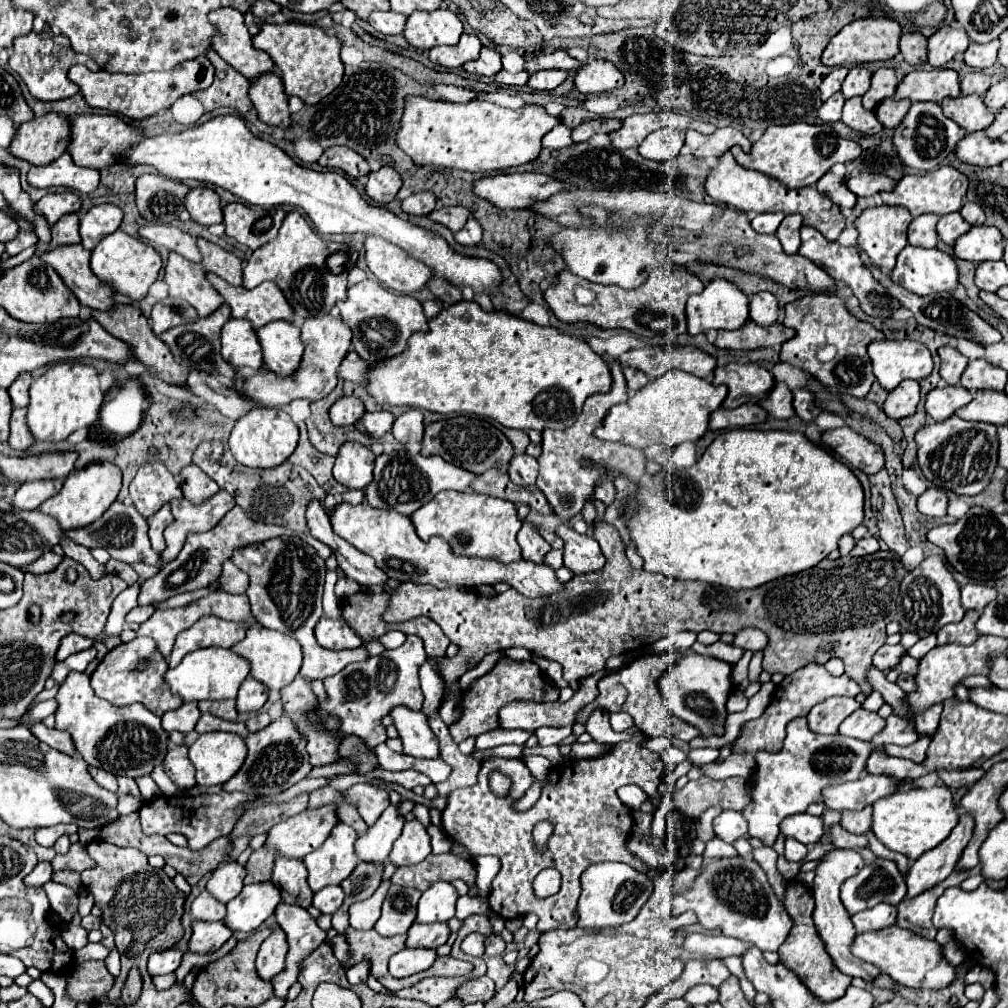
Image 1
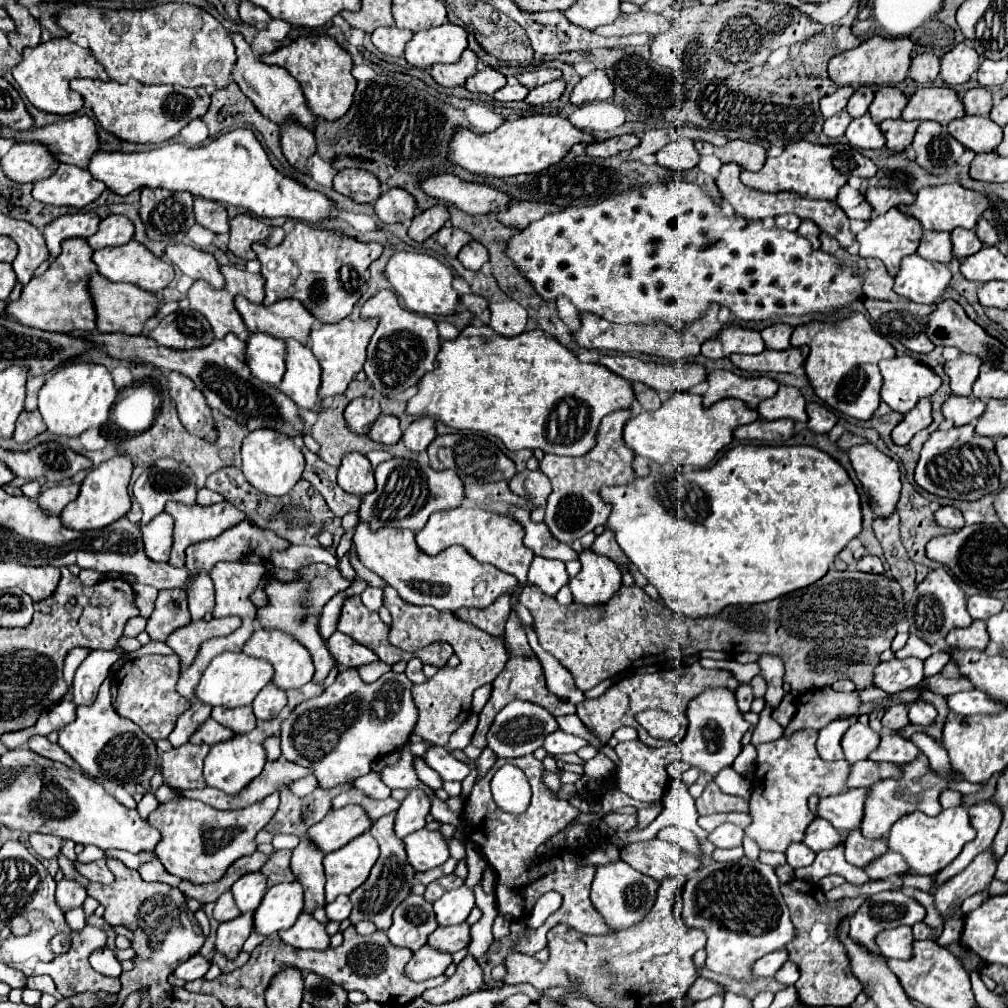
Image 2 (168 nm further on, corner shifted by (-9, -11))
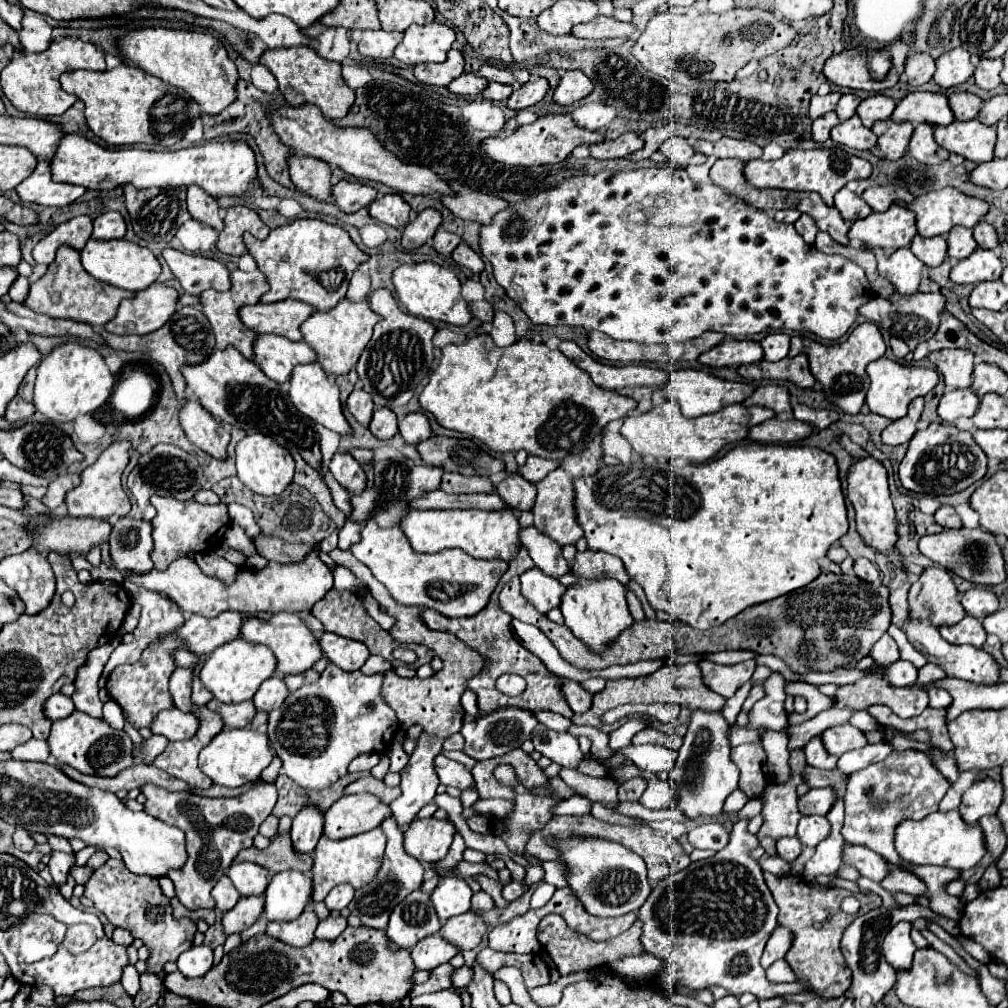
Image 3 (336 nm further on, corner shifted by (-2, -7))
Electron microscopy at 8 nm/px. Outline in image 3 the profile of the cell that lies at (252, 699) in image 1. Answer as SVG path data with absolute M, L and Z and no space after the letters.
M271 676L271 678L265 680L265 682L261 684L261 688L257 690L257 694L255 694L255 698L253 698L253 704L255 704L255 708L259 708L259 710L271 712L273 708L279 708L279 706L283 704L283 700L287 698L287 694L289 694L289 690L287 690L283 678Z

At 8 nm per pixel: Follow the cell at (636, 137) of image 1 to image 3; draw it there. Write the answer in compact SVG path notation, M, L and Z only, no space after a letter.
M673 124L659 126L659 128L649 128L649 130L643 134L643 140L645 140L643 150L635 152L635 154L631 156L631 160L633 160L633 162L639 162L639 160L649 158L649 156L651 156L653 152L657 152L659 146L661 146L669 136L673 136L673 134L675 134L675 126L673 126Z

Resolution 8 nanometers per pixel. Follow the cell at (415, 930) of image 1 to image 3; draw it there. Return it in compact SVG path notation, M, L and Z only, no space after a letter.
M471 910L461 916L449 918L441 928L441 936L445 936L445 940L449 940L451 944L457 944L457 948L461 950L471 950L479 946L485 932L487 932L485 920L481 918L481 914Z

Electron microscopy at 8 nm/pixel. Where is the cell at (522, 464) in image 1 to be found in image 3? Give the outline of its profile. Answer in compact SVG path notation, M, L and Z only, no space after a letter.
M509 474L505 480L501 480L495 486L497 496L513 510L531 510L533 508L533 500L537 496L537 488L535 484L527 482L523 476L519 474Z

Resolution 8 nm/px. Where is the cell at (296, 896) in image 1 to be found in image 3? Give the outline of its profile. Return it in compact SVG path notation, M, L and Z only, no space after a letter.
M307 804L295 818L291 826L291 840L297 852L313 852L317 846L319 836L323 834L323 810L319 810L315 804Z

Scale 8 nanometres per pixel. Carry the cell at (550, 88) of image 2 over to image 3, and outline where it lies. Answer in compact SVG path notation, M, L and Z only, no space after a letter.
M533 76L527 84L523 84L519 90L515 90L509 100L507 100L507 108L511 110L525 110L537 102L543 100L543 96L549 90L549 82L545 78Z

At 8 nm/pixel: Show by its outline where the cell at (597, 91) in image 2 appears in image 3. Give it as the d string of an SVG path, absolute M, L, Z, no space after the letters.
M571 70L561 76L561 82L553 92L553 102L561 106L569 106L585 98L591 90L593 90L593 82L589 82L587 76L581 74L579 70Z

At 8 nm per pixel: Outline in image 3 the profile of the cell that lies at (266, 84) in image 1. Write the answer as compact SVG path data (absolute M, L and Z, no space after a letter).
M291 156L289 172L293 184L307 192L319 202L329 202L331 196L331 168L323 160L313 160L307 156Z

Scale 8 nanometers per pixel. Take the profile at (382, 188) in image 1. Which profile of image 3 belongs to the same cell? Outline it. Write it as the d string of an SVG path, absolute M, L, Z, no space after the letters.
M387 194L369 206L369 214L373 220L395 228L407 224L409 212L411 212L409 204L399 194Z

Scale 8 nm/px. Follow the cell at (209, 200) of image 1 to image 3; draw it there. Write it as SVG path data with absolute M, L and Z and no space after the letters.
M189 186L187 188L187 206L189 206L189 214L195 220L199 220L215 230L223 228L217 200L213 196L209 196L205 190L201 190L197 186Z

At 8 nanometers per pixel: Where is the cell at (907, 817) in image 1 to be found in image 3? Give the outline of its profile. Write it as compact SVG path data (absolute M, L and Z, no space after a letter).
M957 810L933 812L917 822L905 820L905 824L897 826L895 850L909 864L933 864L933 866L949 866L957 870L973 868L987 852L981 826L965 824L965 820Z

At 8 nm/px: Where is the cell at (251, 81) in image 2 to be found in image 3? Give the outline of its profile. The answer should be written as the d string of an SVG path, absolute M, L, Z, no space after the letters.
M281 106L273 116L273 126L275 132L281 136L283 144L289 144L297 154L303 156L313 156L319 160L325 160L331 166L341 168L343 172L381 182L393 190L399 192L409 192L409 194L423 194L423 196L443 196L449 194L449 184L441 180L435 172L429 172L429 168L421 168L419 164L405 164L393 152L387 152L379 140L367 130L367 128L339 128L331 120L327 120L317 106L301 106L301 108L291 108L291 106Z

